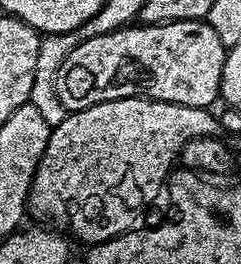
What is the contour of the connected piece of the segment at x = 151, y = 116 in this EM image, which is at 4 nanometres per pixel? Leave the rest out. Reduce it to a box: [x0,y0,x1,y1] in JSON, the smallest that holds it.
[29,97,217,245]

